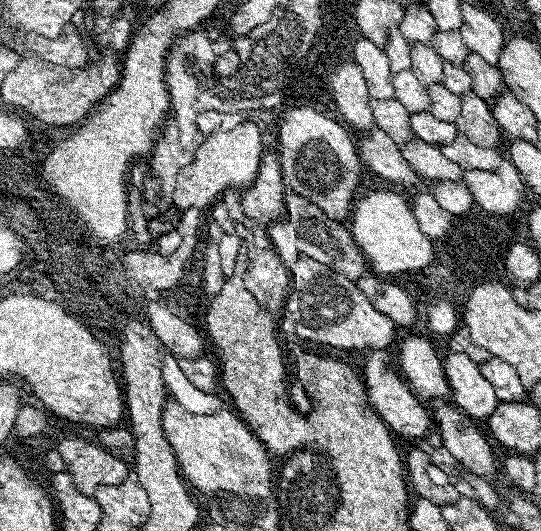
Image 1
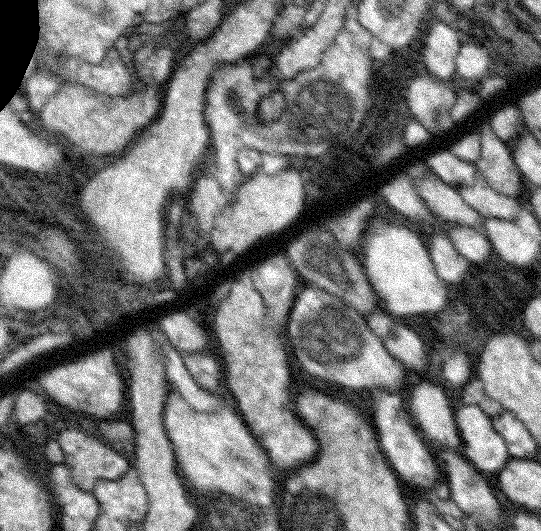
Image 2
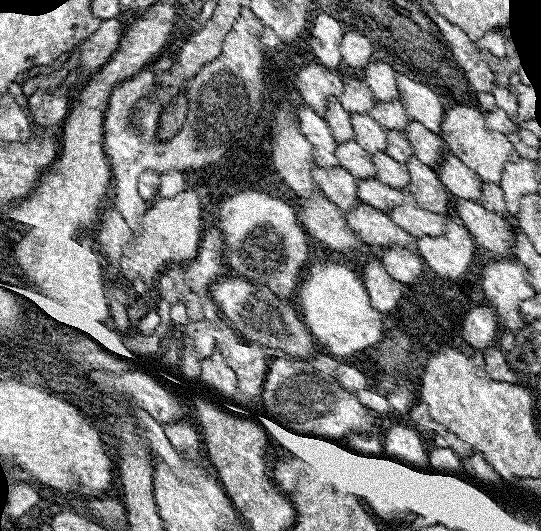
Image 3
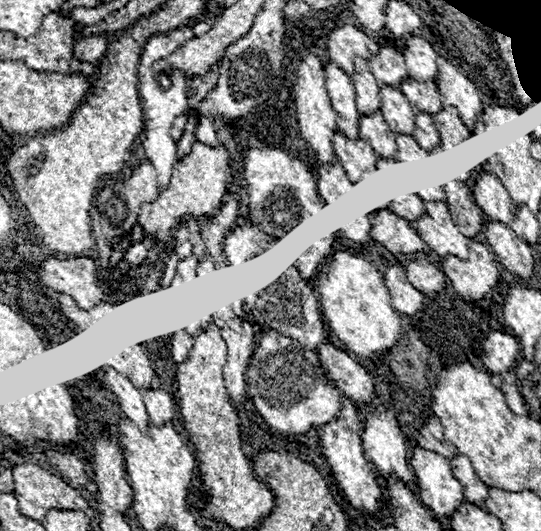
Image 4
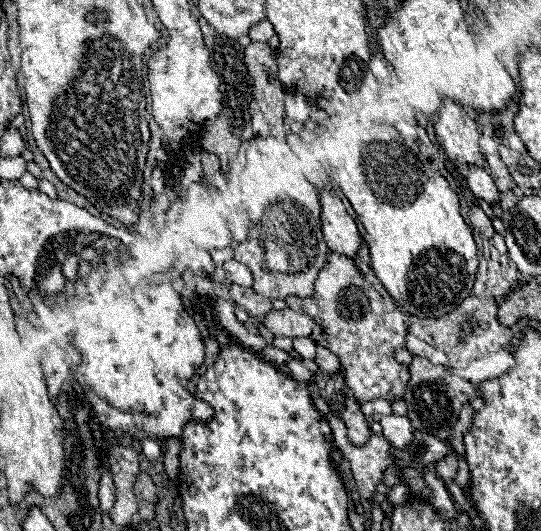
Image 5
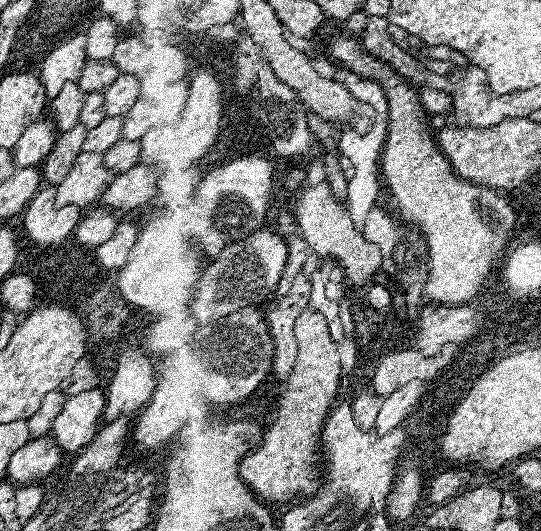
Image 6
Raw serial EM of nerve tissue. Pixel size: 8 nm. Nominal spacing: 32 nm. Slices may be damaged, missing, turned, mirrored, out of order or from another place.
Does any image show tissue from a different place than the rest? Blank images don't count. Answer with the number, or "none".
5

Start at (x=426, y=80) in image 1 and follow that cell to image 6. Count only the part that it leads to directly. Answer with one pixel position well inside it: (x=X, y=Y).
(x=124, y=91)

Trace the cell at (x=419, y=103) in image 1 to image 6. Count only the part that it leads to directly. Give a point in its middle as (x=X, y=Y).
(x=142, y=117)

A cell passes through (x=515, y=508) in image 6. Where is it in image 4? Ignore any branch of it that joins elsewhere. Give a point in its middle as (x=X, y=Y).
(x=5, y=481)

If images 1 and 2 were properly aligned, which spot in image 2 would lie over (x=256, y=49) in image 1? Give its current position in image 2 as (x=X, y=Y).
(x=303, y=93)

